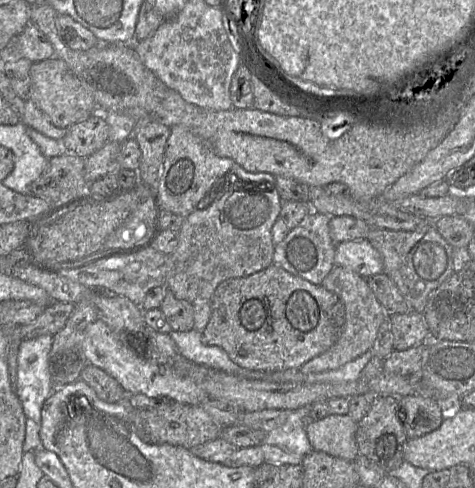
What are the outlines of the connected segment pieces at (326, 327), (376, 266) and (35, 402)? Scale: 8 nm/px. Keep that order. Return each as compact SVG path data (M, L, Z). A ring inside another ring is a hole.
M273 263L247 277L221 282L210 299L210 306L211 317L202 332L202 343L223 349L232 362L251 371L299 370L306 362L329 350L339 339L345 324L345 307L336 294Z
M366 238L336 244L334 263L364 278L383 272L382 257Z
M43 335L21 342L17 357L17 392L27 418L41 423L41 410L54 388L49 372L53 336Z

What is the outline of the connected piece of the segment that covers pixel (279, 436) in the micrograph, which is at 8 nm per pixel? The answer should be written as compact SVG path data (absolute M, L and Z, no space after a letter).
M301 407L291 411L284 424L268 432L259 445L263 451L264 463L272 465L300 465L303 458L313 450L306 433L308 422L309 407Z

